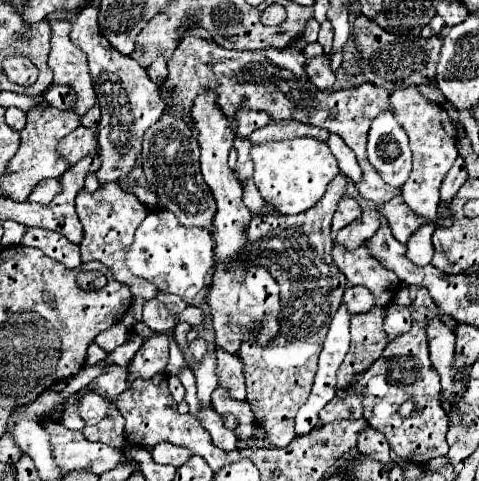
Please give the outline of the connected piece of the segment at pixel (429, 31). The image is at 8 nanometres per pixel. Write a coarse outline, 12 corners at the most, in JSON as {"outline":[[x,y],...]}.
{"outline":[[439,16],[423,26],[421,36],[429,38],[441,34],[445,28]]}

